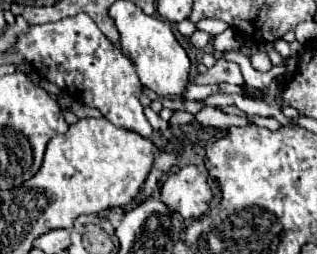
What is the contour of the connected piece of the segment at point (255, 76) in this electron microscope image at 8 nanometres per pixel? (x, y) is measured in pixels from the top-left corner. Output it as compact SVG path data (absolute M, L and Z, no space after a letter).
M229 51L229 53L225 53L225 59L235 61L235 63L241 67L241 73L243 73L243 77L245 77L245 81L247 81L247 87L251 87L251 89L265 89L265 87L273 81L271 71L261 73L261 71L253 69L249 57L241 55L239 51Z

